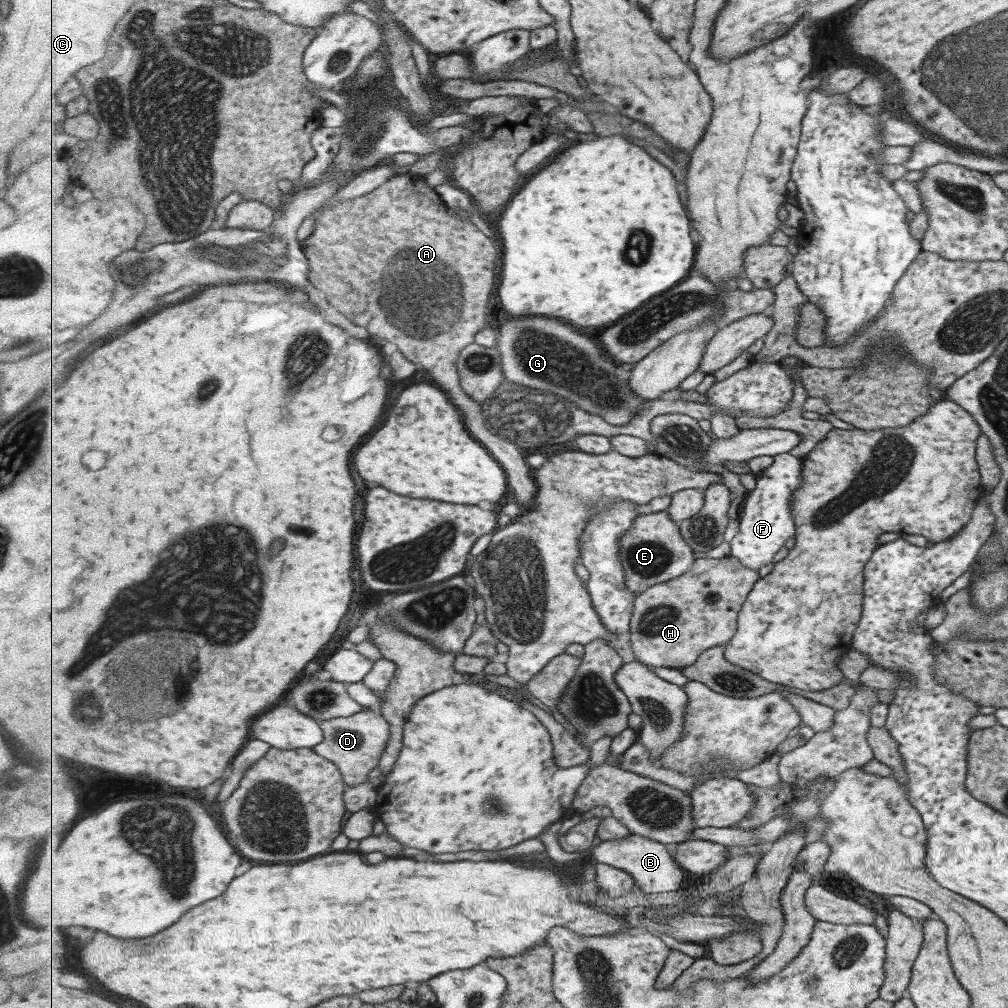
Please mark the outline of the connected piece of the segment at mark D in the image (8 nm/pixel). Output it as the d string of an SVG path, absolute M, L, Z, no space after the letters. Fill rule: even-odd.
M365 708L353 716L320 721L320 725L324 730L325 738L320 745L314 746L313 749L317 754L335 763L348 785L370 781L367 780L367 774L380 764L391 737L389 720L378 709Z

